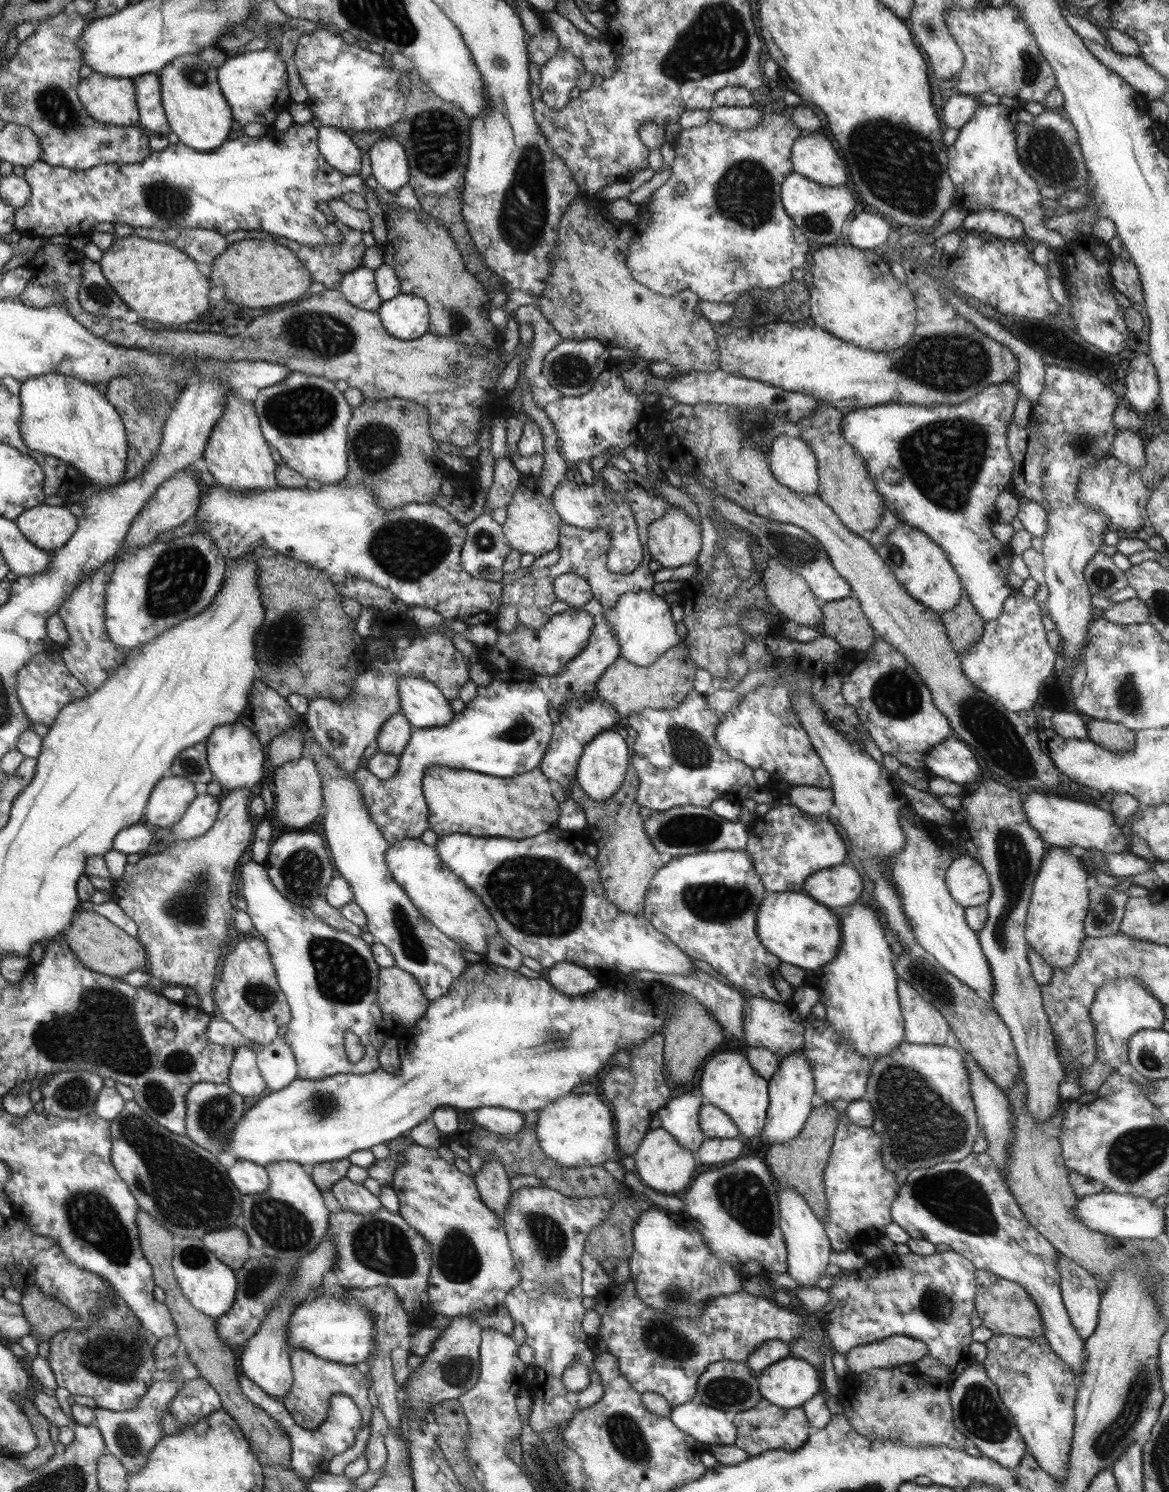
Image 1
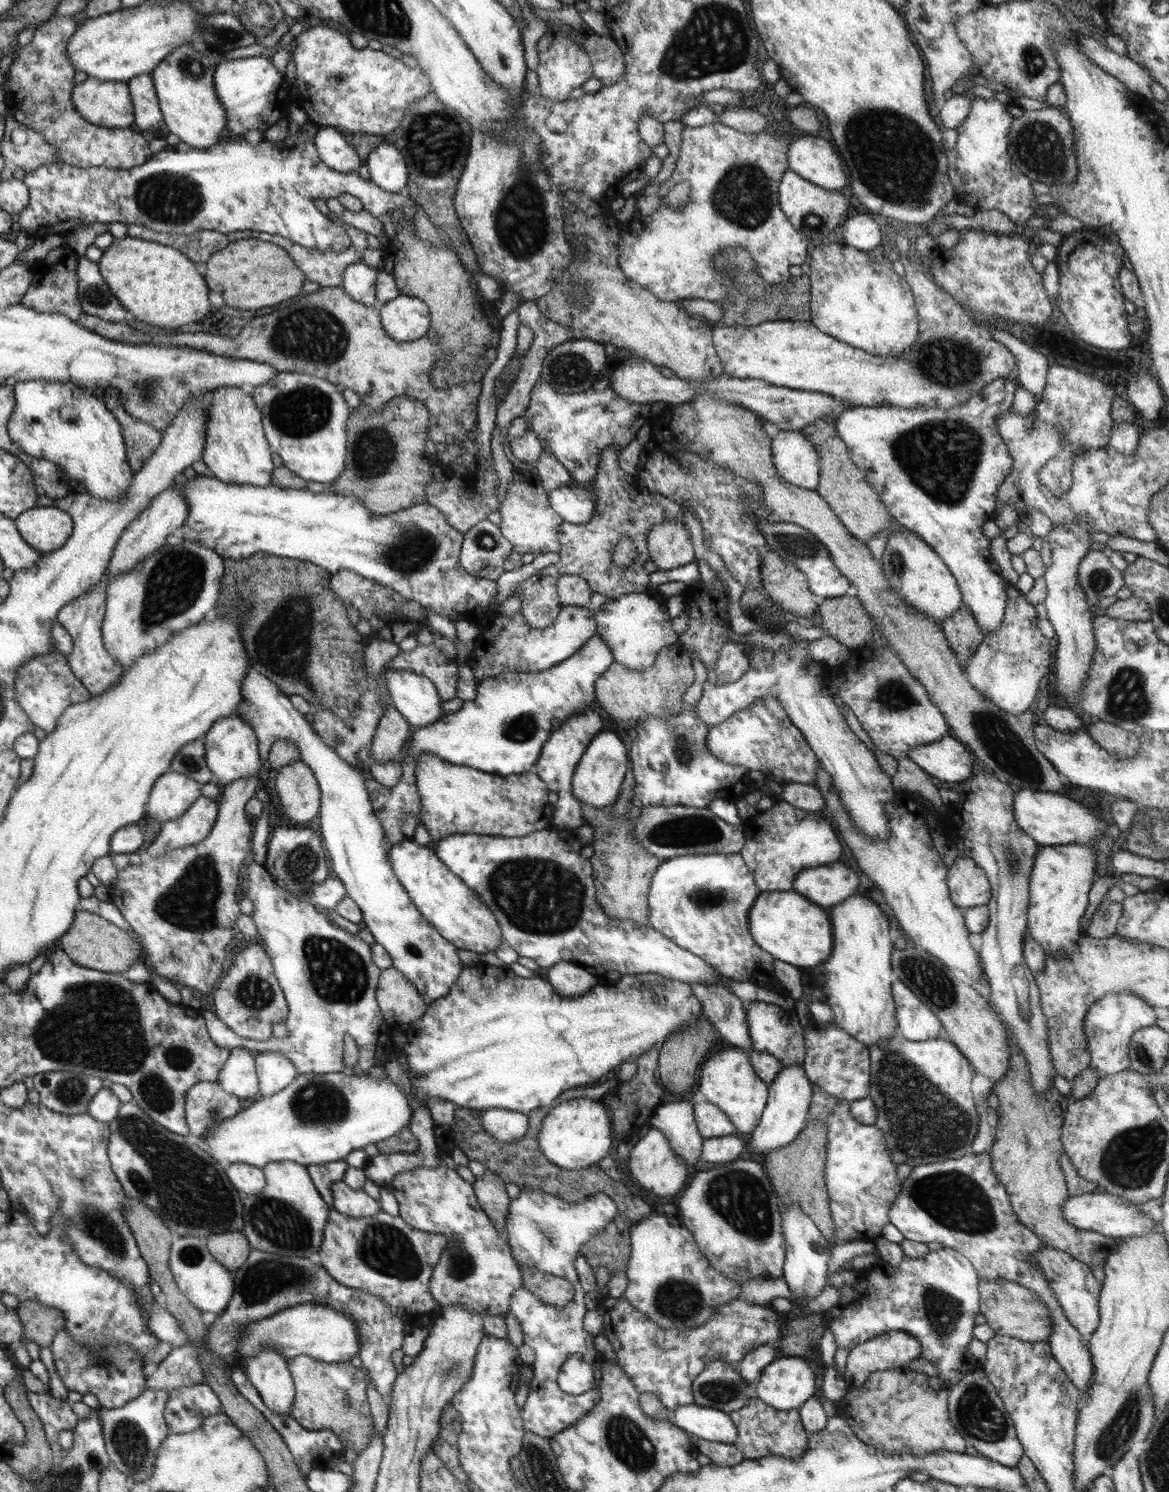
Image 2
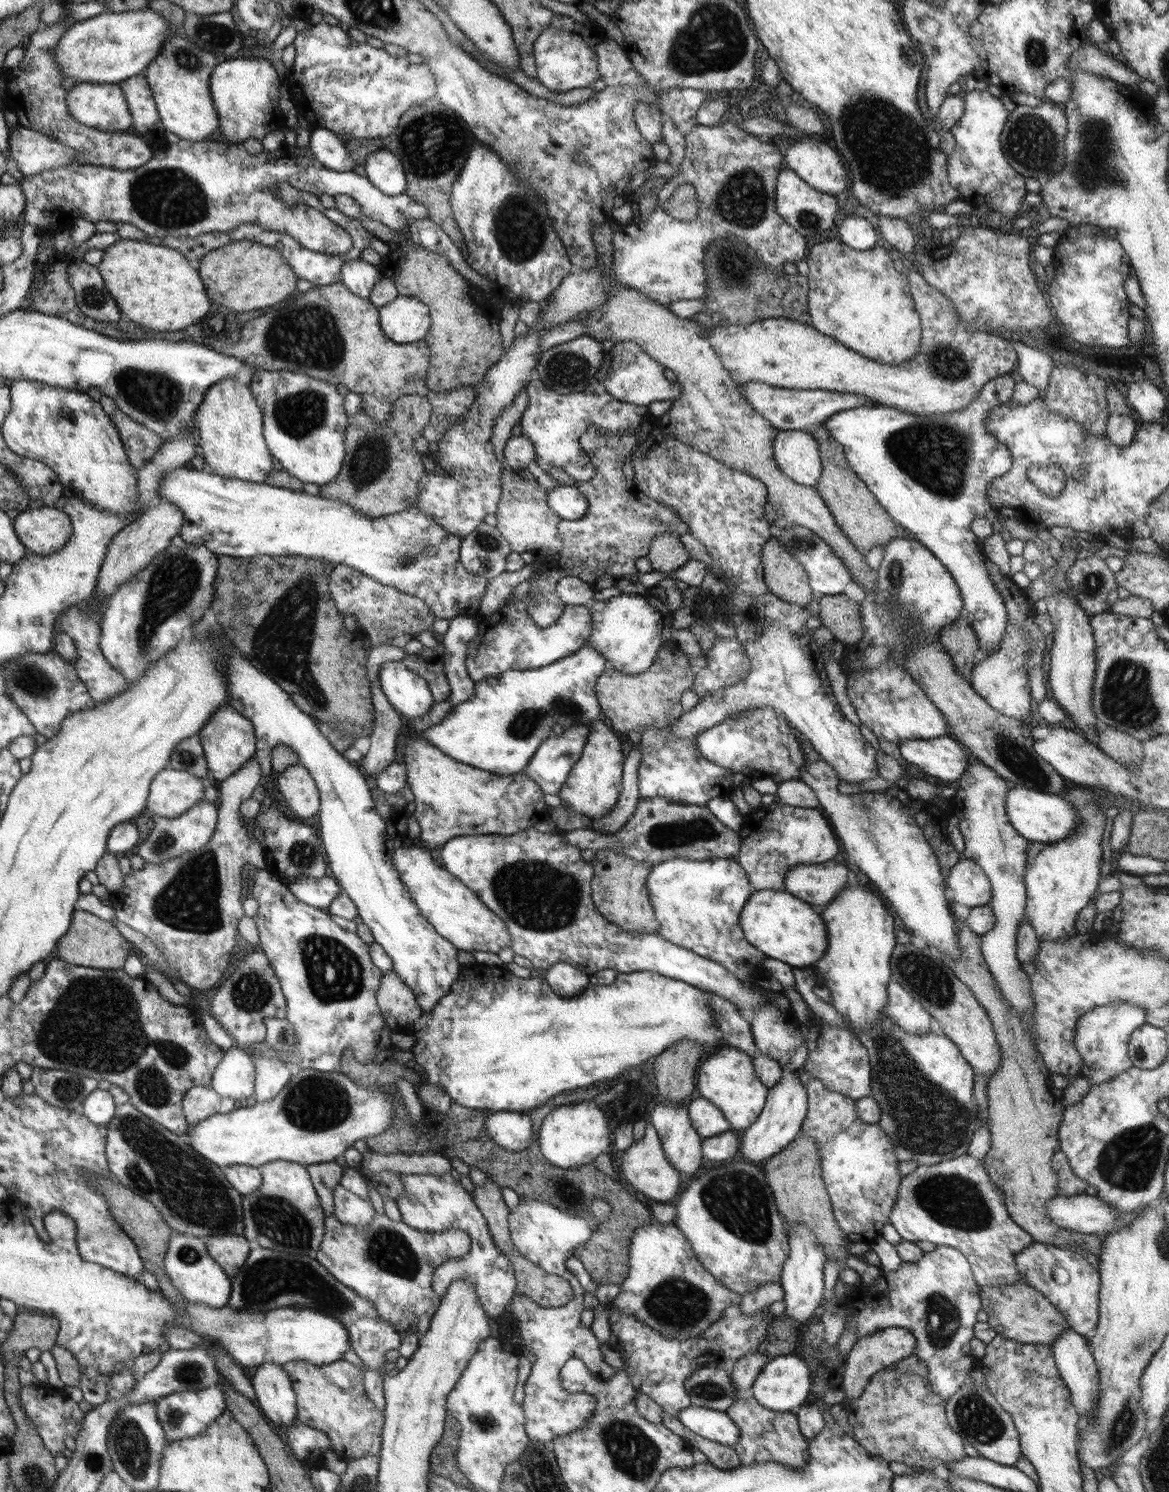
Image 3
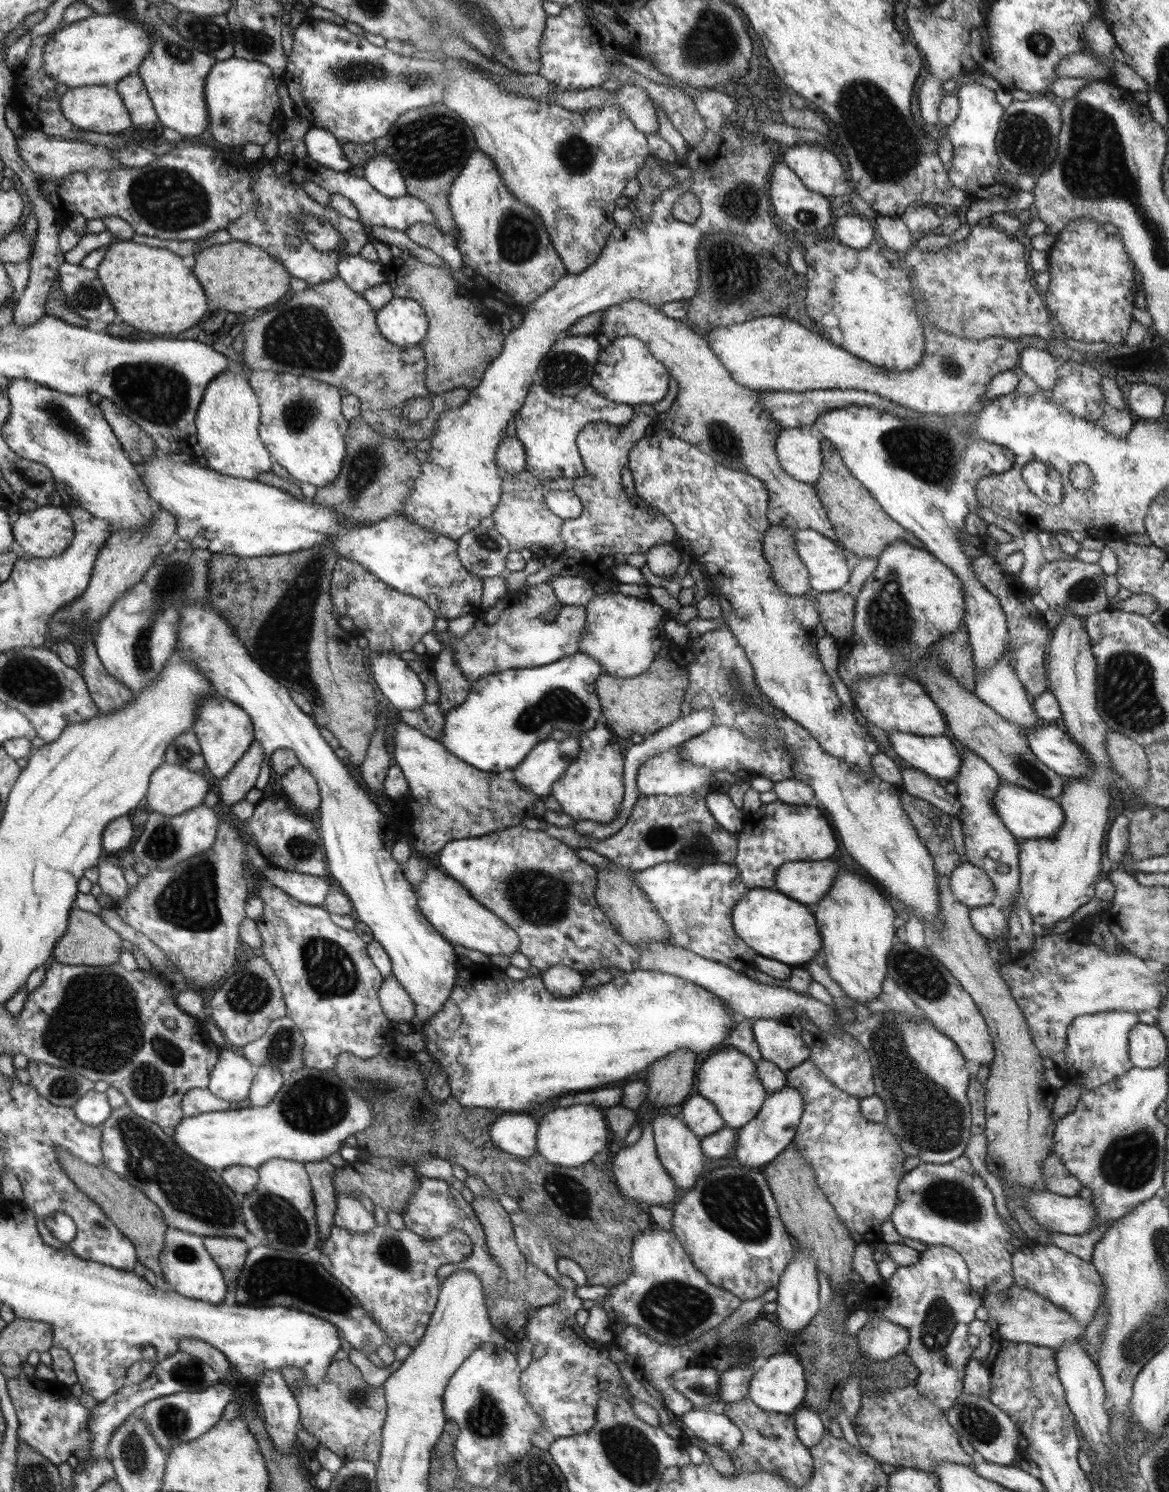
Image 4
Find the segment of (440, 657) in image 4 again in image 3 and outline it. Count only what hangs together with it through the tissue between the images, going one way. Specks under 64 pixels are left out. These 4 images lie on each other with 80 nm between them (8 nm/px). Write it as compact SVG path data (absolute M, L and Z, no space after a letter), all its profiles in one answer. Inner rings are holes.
M458 616L450 621L450 628L439 638L445 649L443 660L446 681L450 684L447 702L456 706L470 700L476 691L476 684L466 670L467 644L479 633L480 619Z

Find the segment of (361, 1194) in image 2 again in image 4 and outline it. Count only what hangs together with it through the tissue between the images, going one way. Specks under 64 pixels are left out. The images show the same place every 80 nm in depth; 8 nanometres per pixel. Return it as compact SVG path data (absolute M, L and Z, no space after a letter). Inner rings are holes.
M339 1192L335 1200L337 1207L333 1216L333 1224L346 1228L349 1232L368 1232L375 1227L374 1215L364 1209L362 1203L355 1198Z

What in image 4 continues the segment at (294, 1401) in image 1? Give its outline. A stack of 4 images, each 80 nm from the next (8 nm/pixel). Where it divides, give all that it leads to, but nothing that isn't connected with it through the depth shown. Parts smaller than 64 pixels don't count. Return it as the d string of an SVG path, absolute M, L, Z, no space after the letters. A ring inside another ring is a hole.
M348 1359L333 1361L326 1378L316 1386L305 1382L305 1375L295 1366L280 1369L300 1406L300 1428L312 1432L326 1448L345 1461L367 1460L377 1464L381 1458L382 1433L388 1418L388 1401L382 1387L373 1387L361 1369Z

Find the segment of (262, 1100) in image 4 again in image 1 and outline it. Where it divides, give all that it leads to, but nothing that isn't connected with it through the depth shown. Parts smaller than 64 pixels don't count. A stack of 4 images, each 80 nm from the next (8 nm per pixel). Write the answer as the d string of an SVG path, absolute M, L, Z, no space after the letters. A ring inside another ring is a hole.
M278 1037L270 1045L262 1046L258 1068L268 1084L266 1094L282 1091L299 1078L294 1050L284 1043L284 1038Z

